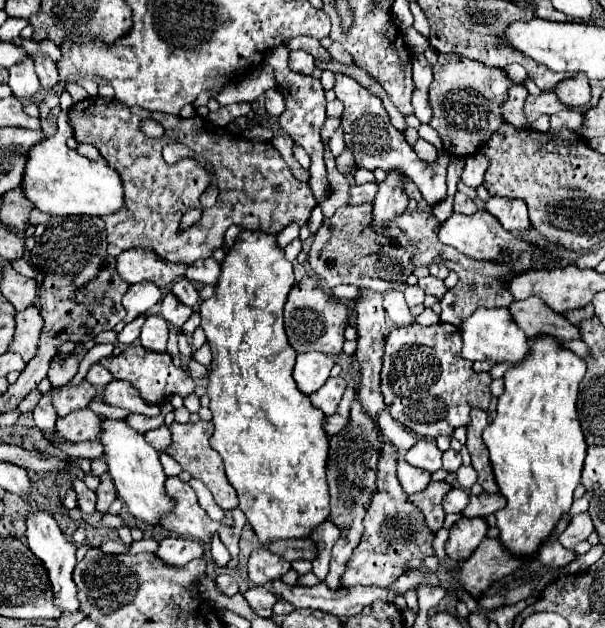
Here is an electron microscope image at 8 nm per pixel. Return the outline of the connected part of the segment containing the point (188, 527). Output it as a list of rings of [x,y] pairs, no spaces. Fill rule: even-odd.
[[[166,478],[166,496],[174,500],[174,508],[160,520],[160,526],[176,536],[186,536],[200,542],[210,542],[222,522],[210,520],[200,508],[194,490],[180,478]]]

